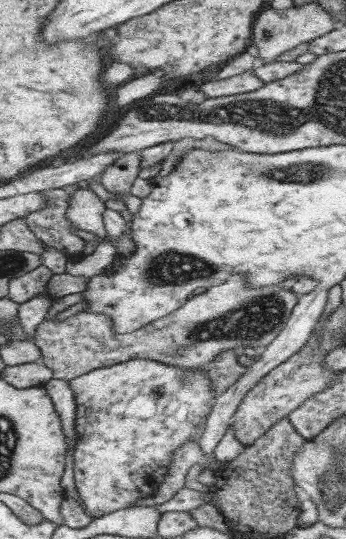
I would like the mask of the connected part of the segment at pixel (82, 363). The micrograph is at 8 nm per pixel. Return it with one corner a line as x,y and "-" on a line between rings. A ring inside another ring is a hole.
239,275
231,277
229,283
217,285
209,291
192,297
173,314
159,321
153,321
131,333
117,333
113,327
113,320
105,314
80,311
63,321
56,321
55,317
45,319
39,325
33,340
42,351
41,362
53,370
55,379
65,381
71,381
99,368
111,367
135,359
152,359
185,369
198,369
198,367
204,369
207,363
214,361
225,350
237,350
241,347
267,347
287,327
291,311
295,309
299,301
299,295
292,291
292,288
289,290
281,288
281,283
253,287
253,285
245,285
243,279
245,277
239,277

